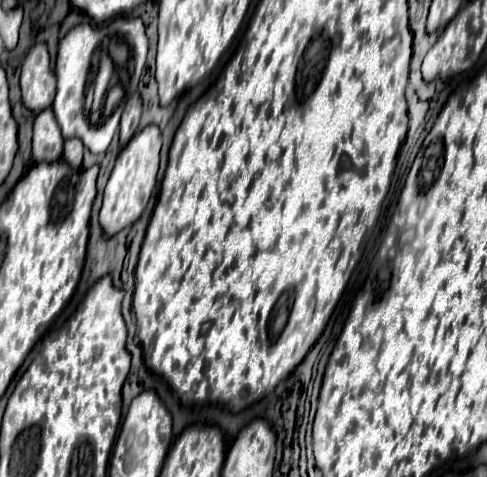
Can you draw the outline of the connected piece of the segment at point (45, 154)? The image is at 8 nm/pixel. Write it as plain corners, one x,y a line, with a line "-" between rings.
47,107
35,115
33,123
33,159
57,161
63,153
63,135
53,117
53,111

